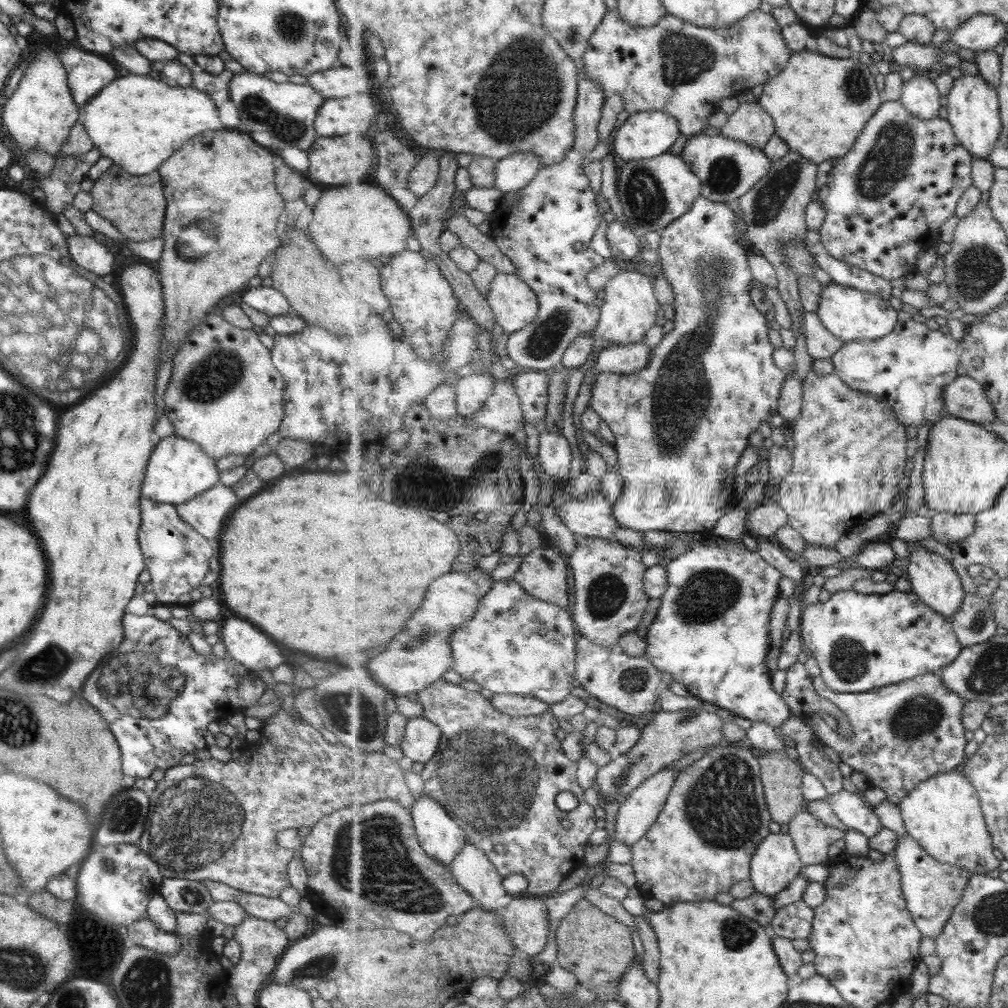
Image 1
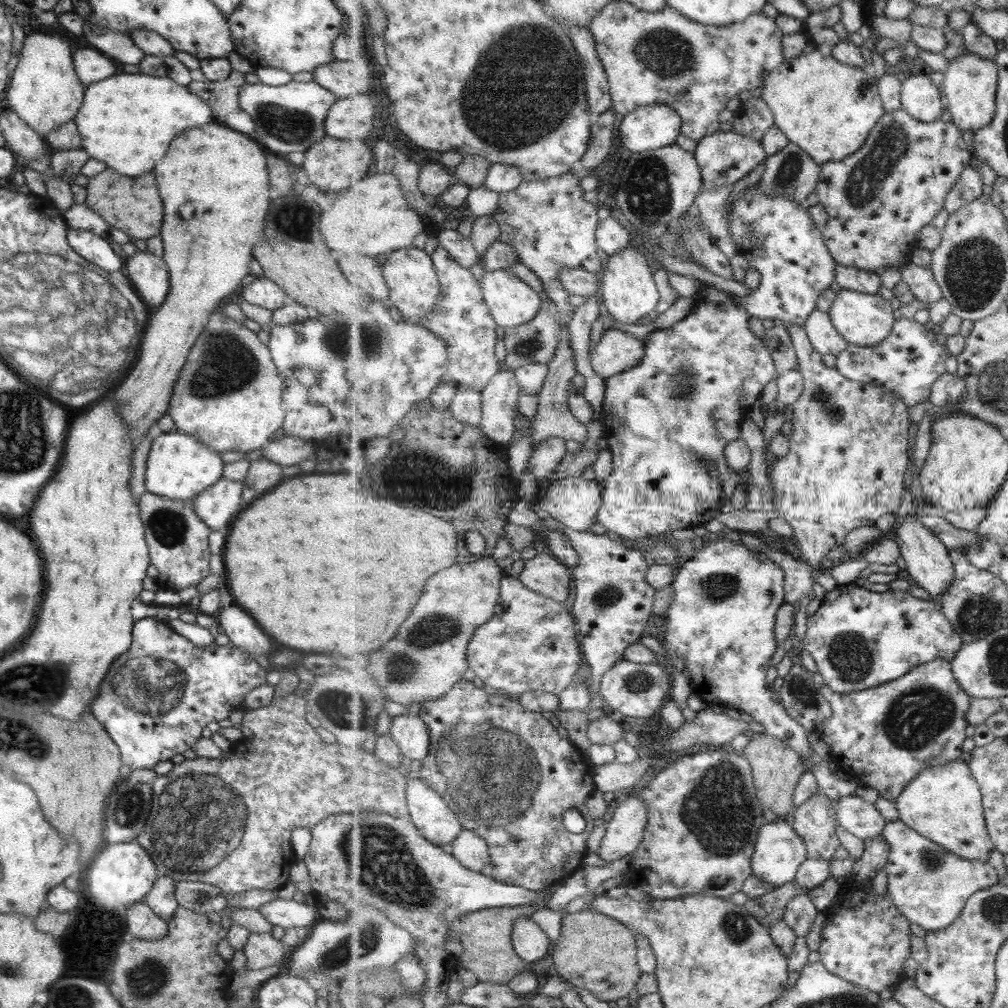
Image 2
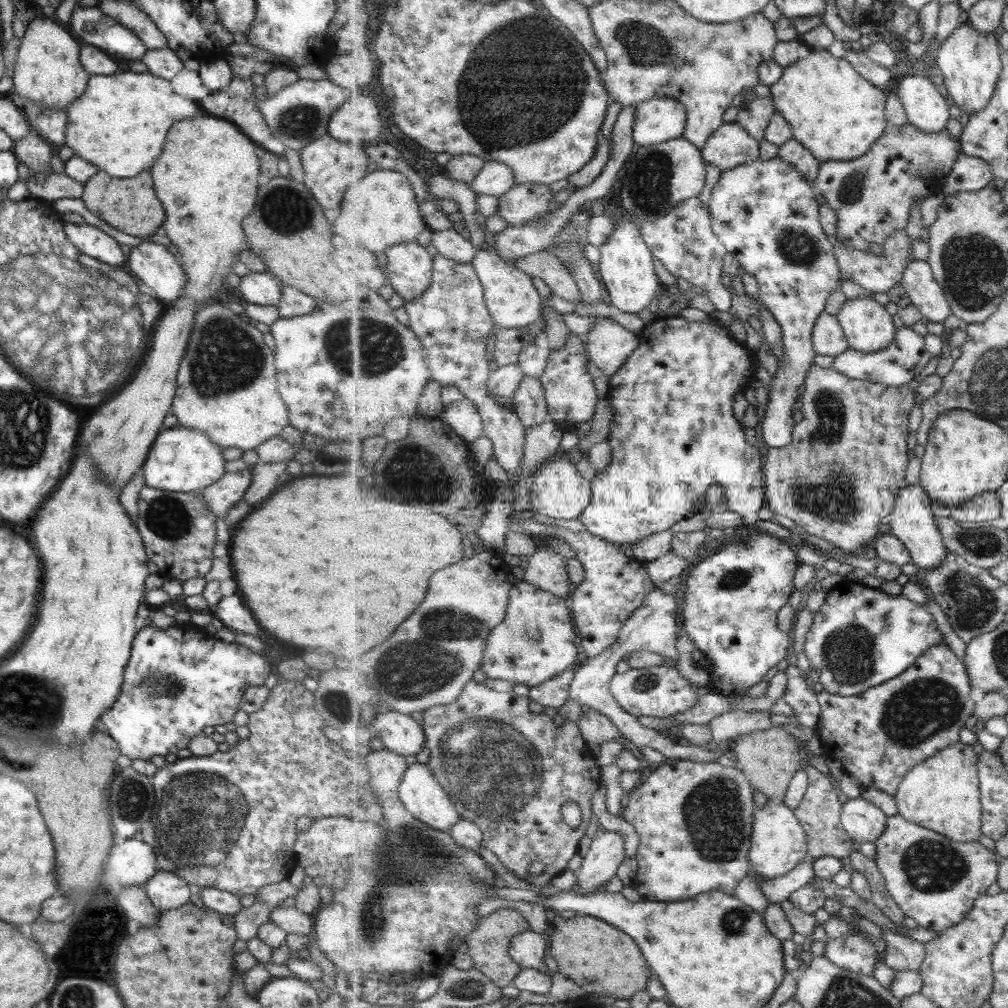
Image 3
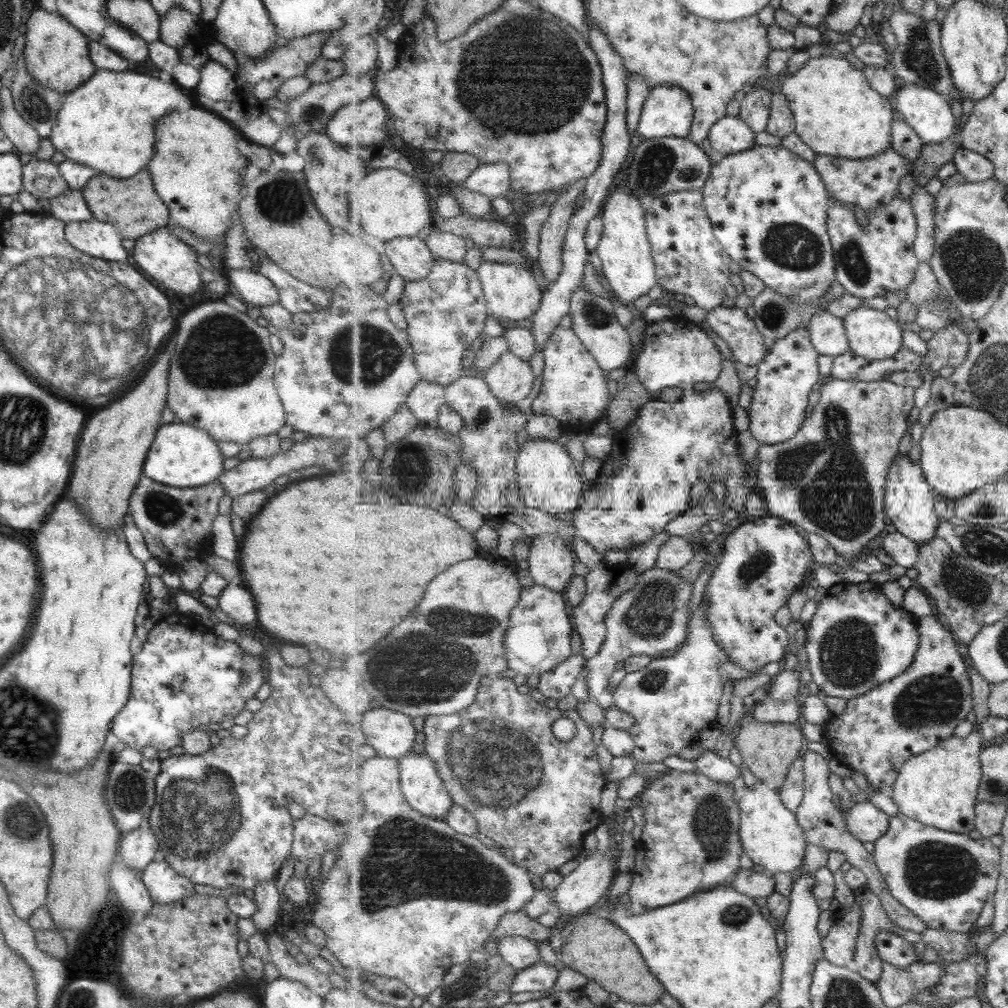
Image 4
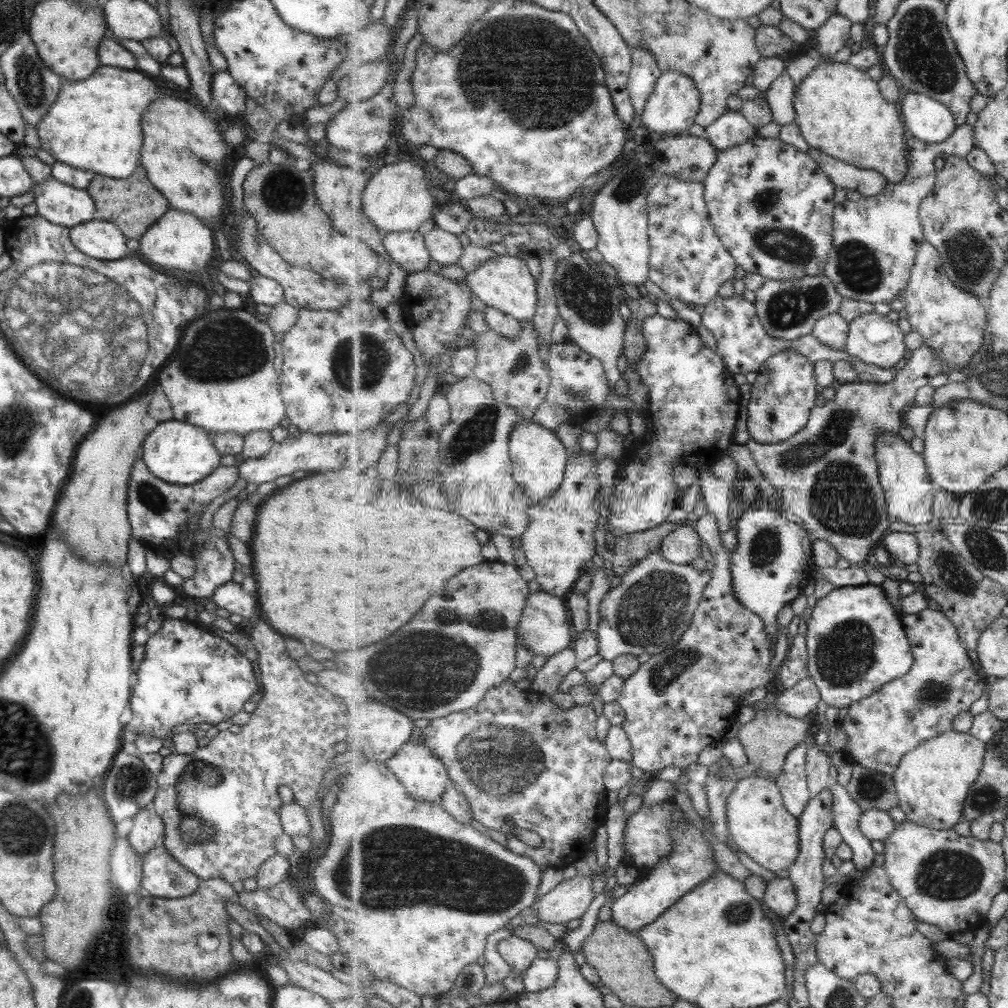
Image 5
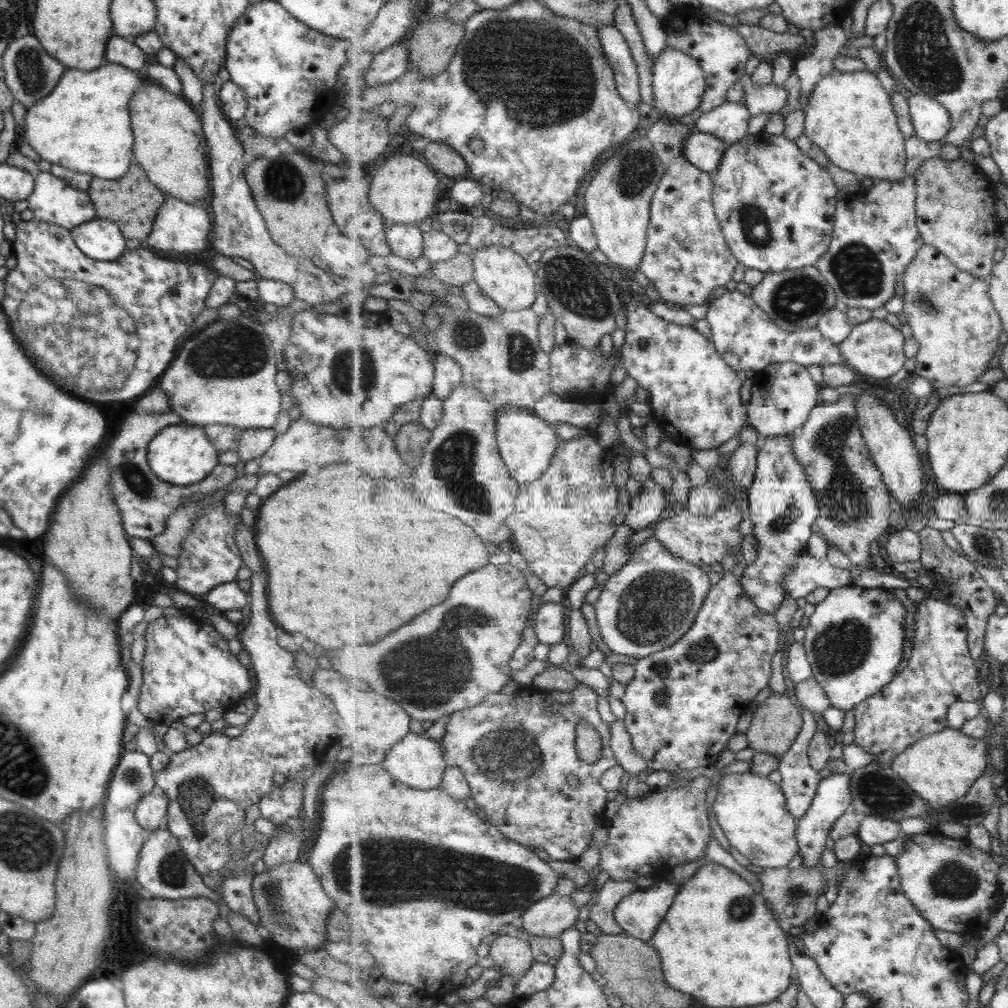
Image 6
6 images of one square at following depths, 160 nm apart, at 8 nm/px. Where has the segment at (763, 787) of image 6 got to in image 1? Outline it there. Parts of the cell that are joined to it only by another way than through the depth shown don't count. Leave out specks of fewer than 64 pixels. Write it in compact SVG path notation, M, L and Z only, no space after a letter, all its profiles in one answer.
M771 833L757 847L750 880L755 891L776 897L789 883L796 881L804 866L792 835Z

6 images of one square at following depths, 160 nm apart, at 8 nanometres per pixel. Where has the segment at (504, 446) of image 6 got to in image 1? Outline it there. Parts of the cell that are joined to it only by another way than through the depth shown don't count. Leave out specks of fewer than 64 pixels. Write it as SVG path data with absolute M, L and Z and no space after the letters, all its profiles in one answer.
M599 489L582 500L571 499L560 507L563 523L577 537L613 540L620 528L614 514L614 506Z

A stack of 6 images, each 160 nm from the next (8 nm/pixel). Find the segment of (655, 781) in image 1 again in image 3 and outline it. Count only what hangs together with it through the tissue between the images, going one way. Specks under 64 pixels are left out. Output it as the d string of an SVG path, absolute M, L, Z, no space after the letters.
M599 830L583 857L574 889L599 892L613 878L625 860L625 840L619 832Z

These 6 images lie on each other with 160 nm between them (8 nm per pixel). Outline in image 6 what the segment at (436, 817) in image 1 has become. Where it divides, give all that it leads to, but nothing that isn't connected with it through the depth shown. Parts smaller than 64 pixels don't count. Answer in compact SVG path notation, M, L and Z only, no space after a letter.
M424 731L421 733L410 732L403 740L393 746L382 765L399 782L421 790L431 790L442 786L445 769L448 768L444 754L444 747L440 745L439 740L426 736Z

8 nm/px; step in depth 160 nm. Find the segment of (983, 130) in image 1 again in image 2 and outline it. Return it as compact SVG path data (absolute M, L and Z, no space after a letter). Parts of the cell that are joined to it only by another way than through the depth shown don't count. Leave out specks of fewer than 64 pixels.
M967 50L957 59L950 60L948 69L943 73L944 81L942 89L945 91L945 100L947 108L952 115L952 122L955 123L962 131L969 130L973 134L984 126L989 126L994 120L996 113L996 94L998 91L998 64L992 60L981 58L979 55Z

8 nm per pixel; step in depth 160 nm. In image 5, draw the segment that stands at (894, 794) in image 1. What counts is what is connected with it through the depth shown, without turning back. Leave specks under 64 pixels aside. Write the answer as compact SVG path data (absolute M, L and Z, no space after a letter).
M927 608L915 614L903 615L901 619L916 657L912 670L909 670L905 677L888 682L871 696L854 702L839 724L848 737L842 750L845 758L853 765L860 764L889 776L894 776L905 754L916 749L922 742L941 736L953 729L953 721L956 717L970 710L972 704L988 691L982 673L973 668L973 662L969 658L970 653L962 645L956 624L946 614L943 614L942 609L939 611L939 609Z

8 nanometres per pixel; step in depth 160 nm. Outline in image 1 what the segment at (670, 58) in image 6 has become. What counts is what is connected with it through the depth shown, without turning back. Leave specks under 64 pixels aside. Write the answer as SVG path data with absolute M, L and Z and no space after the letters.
M664 111L629 115L615 130L614 152L624 161L659 157L679 140L680 121Z

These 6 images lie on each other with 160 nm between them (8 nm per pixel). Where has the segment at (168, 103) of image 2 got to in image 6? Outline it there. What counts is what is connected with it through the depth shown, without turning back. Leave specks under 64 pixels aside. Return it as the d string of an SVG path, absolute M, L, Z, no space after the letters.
M108 63L98 68L99 70L93 69L93 72L77 72L73 68L65 70L57 88L47 98L26 109L25 130L19 131L18 141L29 144L37 152L39 159L46 160L49 164L105 180L115 180L127 172L127 166L131 162L129 152L133 136L128 104L143 83L139 81L136 71L124 66Z

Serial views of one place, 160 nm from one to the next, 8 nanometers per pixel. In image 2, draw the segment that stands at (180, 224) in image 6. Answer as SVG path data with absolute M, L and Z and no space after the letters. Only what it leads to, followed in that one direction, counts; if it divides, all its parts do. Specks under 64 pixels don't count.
M143 249L124 256L126 277L137 291L146 311L151 313L164 301L169 288L165 263L155 254L149 254Z

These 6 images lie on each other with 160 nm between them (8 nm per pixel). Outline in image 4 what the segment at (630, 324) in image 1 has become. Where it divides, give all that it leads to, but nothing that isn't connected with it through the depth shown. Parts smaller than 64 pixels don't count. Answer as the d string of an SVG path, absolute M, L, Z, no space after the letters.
M625 186L617 188L617 192L608 197L603 212L605 234L595 251L602 262L605 284L613 289L624 304L633 305L637 298L649 294L649 290L659 281L652 243L648 239L647 212L641 206L641 199L633 196Z

